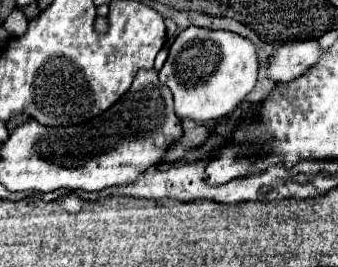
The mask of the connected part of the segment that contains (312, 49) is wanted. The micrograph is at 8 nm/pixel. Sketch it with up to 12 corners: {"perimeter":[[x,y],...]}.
{"perimeter":[[314,39],[276,47],[266,75],[288,83],[320,59]]}

